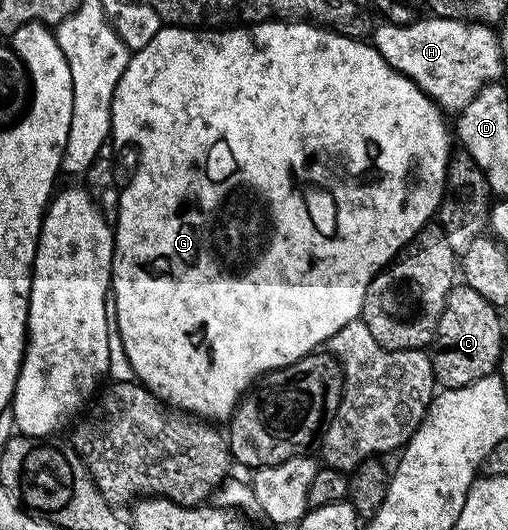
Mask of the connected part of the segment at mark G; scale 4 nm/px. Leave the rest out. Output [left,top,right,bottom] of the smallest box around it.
[109,20,453,422]

